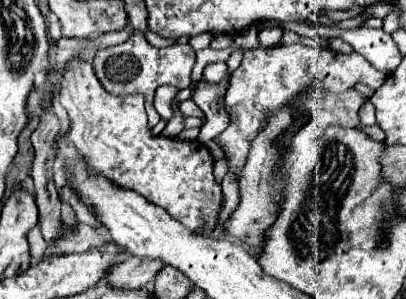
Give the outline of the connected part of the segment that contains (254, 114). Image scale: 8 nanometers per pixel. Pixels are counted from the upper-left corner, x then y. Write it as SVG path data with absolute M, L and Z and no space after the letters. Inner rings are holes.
M300 43L270 49L258 47L246 51L240 67L230 75L230 85L224 95L224 107L230 115L230 123L214 141L226 151L228 169L234 175L240 175L242 167L246 165L252 139L258 135L258 131L262 131L266 119L270 119L274 111L280 111L286 103L298 99L298 95L304 95L310 87L320 87L330 95L340 95L358 81L362 81L370 89L378 89L384 79L386 75L374 69L356 51L350 55L342 55L332 49L316 49Z

